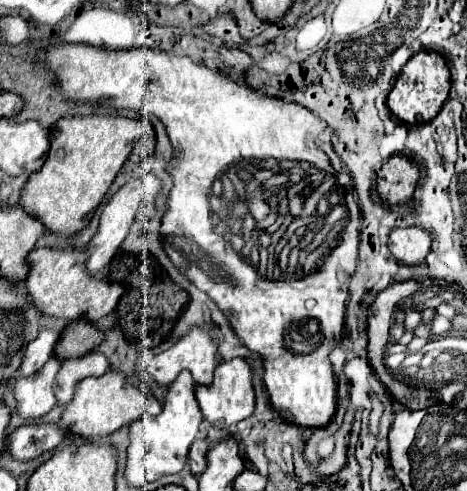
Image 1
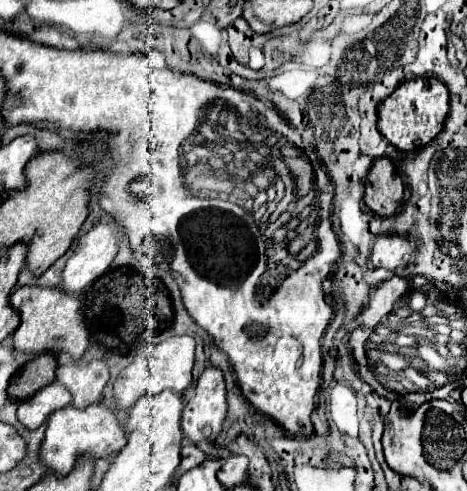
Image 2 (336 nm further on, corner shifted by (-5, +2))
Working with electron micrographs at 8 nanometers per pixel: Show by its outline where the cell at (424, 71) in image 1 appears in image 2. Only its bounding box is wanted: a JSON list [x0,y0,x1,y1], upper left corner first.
[378,78,448,152]

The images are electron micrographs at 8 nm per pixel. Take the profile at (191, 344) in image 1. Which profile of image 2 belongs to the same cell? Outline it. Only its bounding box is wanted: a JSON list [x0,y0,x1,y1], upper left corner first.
[114,336,194,408]

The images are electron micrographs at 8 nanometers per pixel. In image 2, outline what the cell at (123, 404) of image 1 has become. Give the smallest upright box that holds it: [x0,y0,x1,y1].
[40,402,126,474]

